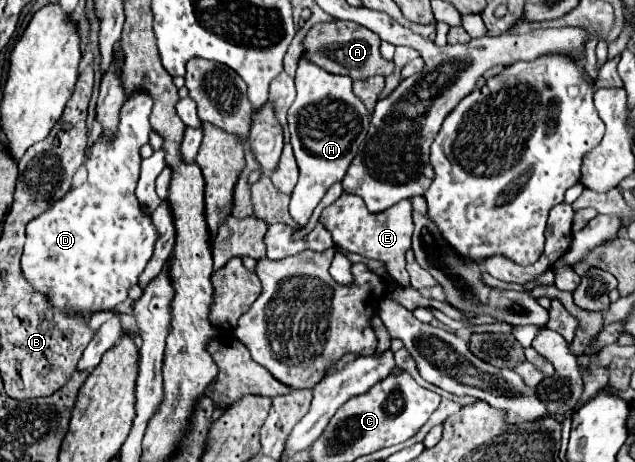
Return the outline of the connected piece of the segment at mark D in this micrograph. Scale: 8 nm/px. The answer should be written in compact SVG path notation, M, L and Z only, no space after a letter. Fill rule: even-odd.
M144 88L134 90L126 96L116 132L112 136L100 136L84 156L88 178L82 186L70 188L64 198L52 202L40 216L26 224L26 244L20 258L22 276L40 294L46 296L52 308L64 310L72 318L90 318L92 314L114 310L128 298L130 286L138 284L148 260L154 254L154 244L160 234L152 224L152 218L142 212L142 206L134 194L140 174L140 148L148 144L152 112L152 98Z

